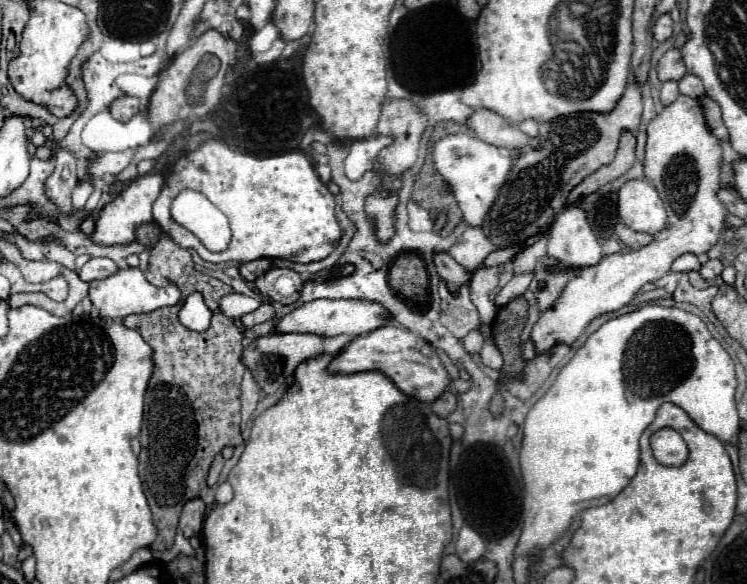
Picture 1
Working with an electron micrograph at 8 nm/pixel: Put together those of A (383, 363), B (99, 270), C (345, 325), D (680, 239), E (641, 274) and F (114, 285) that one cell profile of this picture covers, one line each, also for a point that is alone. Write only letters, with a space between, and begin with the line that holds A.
A
B
C
D E
F

